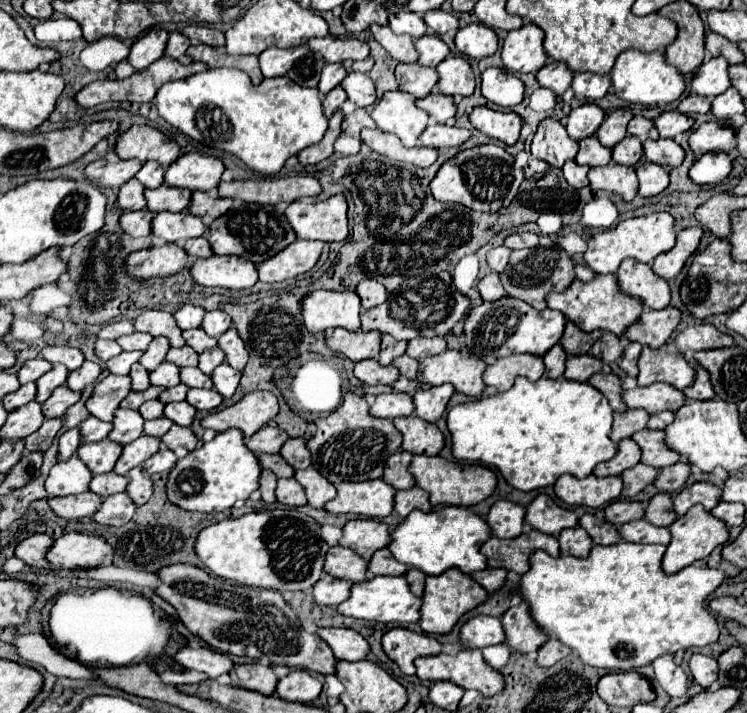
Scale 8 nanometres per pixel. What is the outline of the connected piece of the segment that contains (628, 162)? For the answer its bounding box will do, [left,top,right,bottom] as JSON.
[613,136,643,166]

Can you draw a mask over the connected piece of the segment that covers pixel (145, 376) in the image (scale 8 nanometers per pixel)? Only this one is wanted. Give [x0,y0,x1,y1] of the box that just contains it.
[129,362,151,392]

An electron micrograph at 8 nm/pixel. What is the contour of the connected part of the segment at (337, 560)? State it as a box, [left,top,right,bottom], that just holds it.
[323,546,367,582]

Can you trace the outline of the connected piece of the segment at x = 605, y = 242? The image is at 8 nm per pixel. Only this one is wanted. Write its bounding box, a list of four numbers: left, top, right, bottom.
[585,212,677,274]

